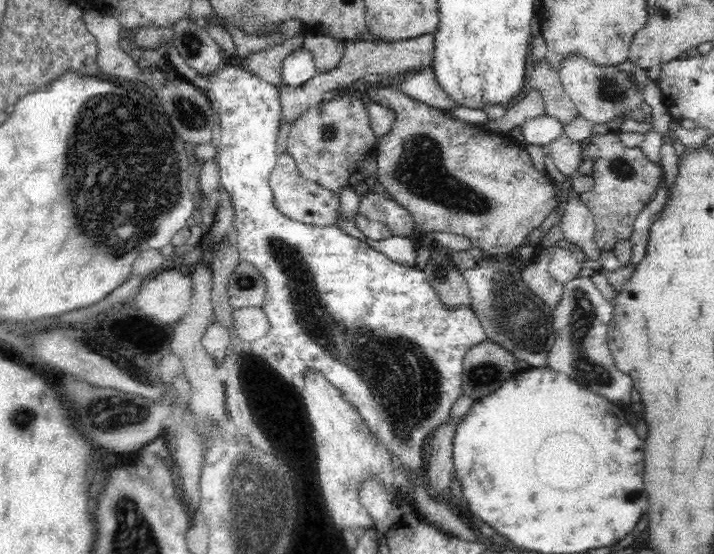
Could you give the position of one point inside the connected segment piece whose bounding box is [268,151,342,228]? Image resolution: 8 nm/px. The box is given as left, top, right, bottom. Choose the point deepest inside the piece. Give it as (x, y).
(296, 198)

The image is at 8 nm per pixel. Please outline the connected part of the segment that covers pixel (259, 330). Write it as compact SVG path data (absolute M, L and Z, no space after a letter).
M250 306L233 310L232 318L236 325L239 338L246 346L249 343L264 338L270 332L270 321L264 309Z

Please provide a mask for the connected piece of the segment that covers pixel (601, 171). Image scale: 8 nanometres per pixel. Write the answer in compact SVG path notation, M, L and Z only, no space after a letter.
M594 133L580 142L582 160L591 160L592 190L578 198L587 206L595 224L596 244L601 250L611 250L616 242L628 239L633 229L635 214L656 192L662 170L652 164L639 147L628 148L620 141L618 133Z

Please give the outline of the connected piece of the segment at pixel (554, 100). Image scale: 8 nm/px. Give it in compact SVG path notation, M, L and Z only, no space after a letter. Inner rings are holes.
M546 59L534 64L532 74L527 76L527 86L535 88L541 94L545 114L558 118L564 126L574 115L578 115L559 79L558 67Z

